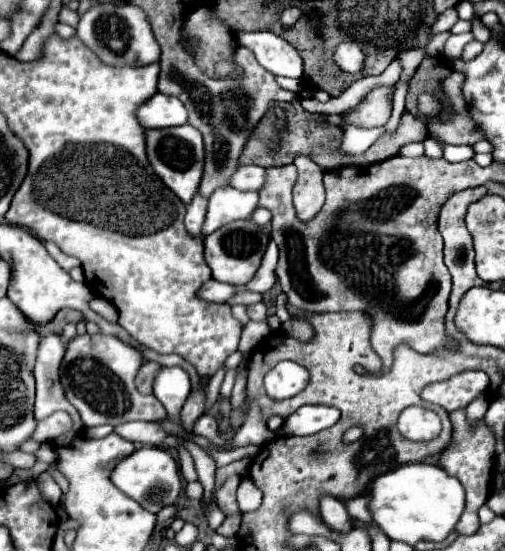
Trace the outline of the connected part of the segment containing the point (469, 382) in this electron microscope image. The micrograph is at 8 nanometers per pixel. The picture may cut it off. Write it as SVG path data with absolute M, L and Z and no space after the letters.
M466 370L454 374L450 380L428 384L422 390L422 400L440 404L444 410L454 412L458 408L466 408L472 398L482 394L488 388L488 376L480 370Z

